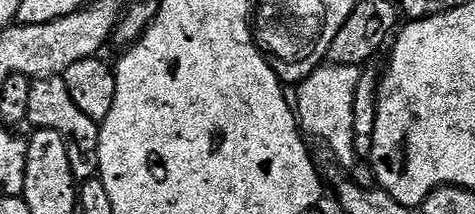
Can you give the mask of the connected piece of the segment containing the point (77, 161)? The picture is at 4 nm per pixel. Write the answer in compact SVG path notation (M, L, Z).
M62 77L39 78L31 82L30 98L28 102L27 122L33 124L36 129L49 129L58 131L64 140L69 142L66 147L66 155L70 155L70 171L74 171L77 182L83 183L91 181L100 172L100 127L97 121L90 119L83 114L74 104L70 91L66 88L66 83Z

